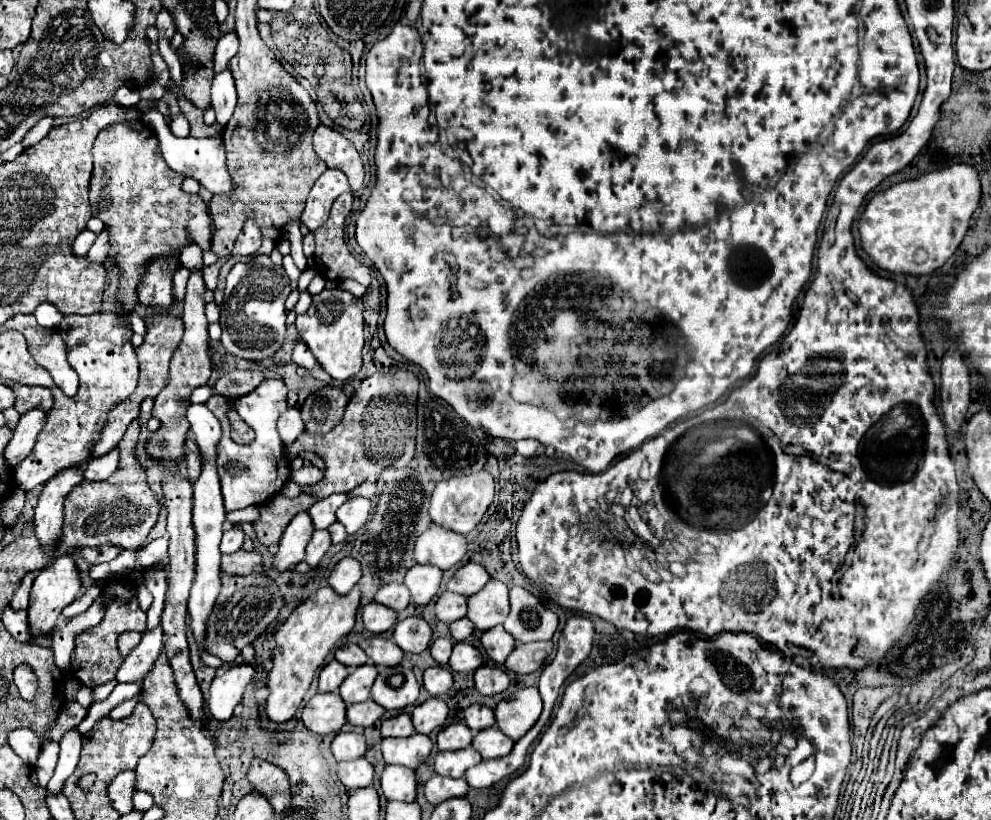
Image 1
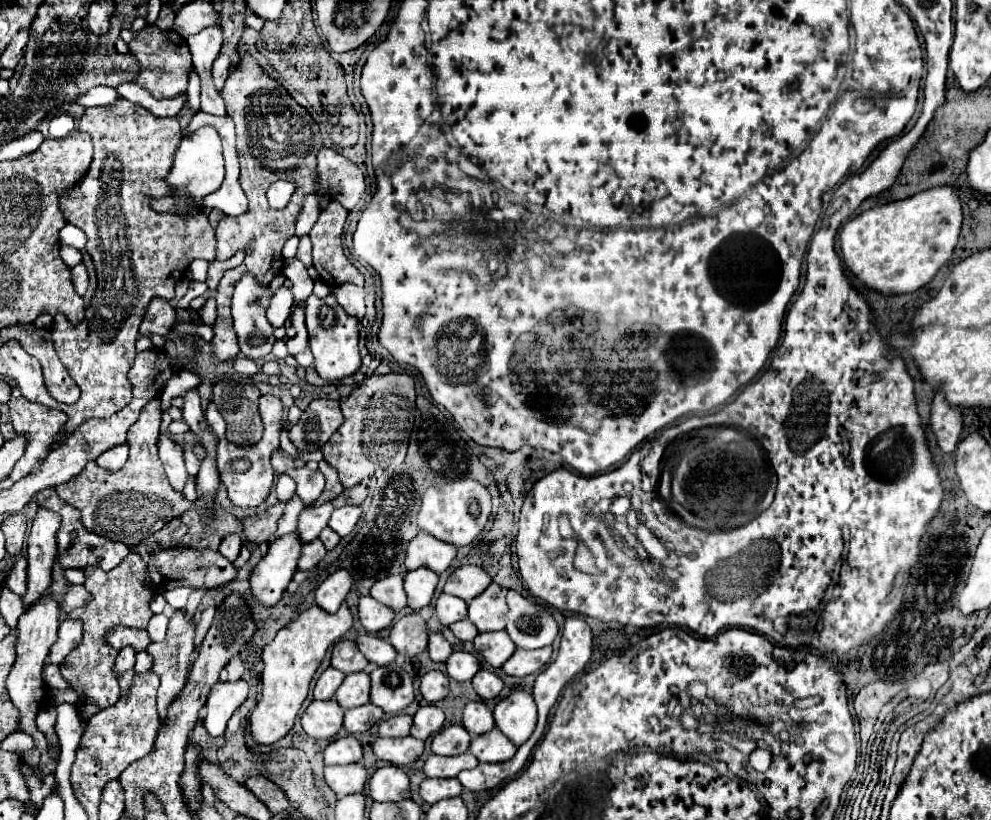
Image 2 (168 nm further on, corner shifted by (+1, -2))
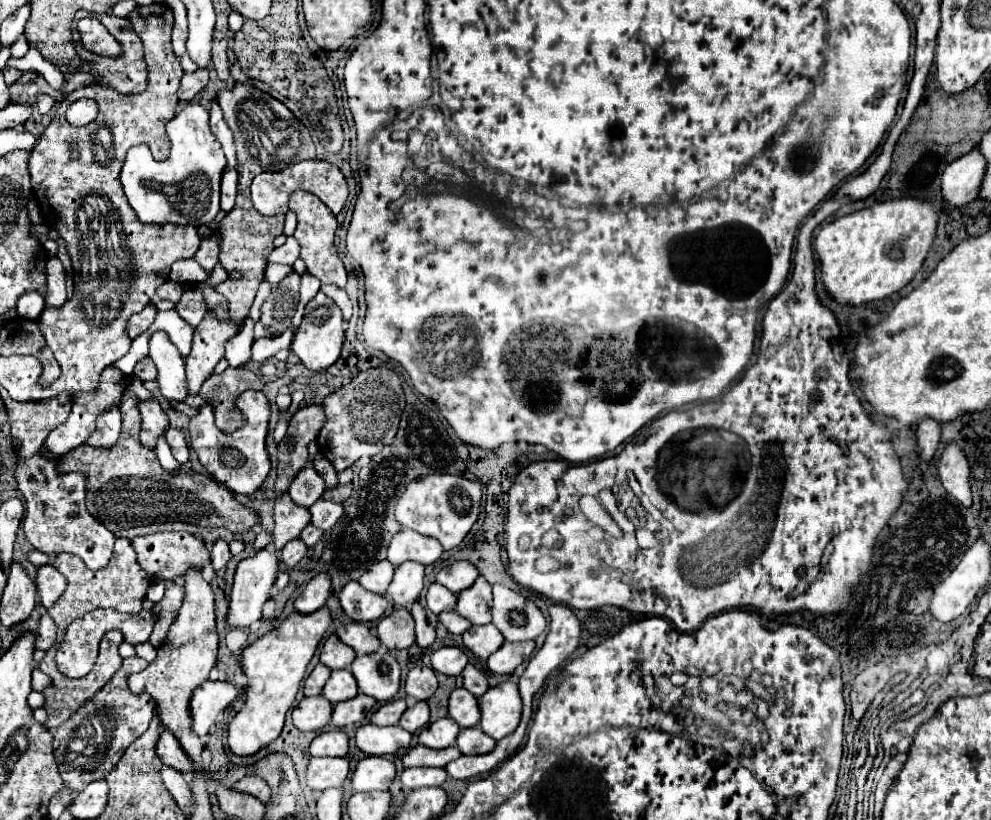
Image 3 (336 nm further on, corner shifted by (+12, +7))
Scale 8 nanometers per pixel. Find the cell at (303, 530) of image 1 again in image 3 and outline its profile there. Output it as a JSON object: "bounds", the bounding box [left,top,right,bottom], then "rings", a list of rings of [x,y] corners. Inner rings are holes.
{"bounds":[227,548,279,628],"rings":[[[269,548],[259,550],[255,556],[249,556],[239,562],[231,598],[229,598],[229,612],[227,612],[227,624],[231,628],[249,628],[261,618],[261,608],[269,600],[269,590],[277,578],[277,564],[279,564],[279,558]]]}

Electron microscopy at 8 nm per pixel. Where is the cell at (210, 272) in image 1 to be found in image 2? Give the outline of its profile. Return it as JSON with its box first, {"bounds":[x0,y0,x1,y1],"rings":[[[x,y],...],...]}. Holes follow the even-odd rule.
{"bounds":[206,253,244,293],"rings":[[[238,253],[236,257],[232,257],[232,259],[228,259],[228,261],[212,261],[212,263],[210,263],[208,279],[206,279],[210,293],[216,293],[218,281],[222,279],[224,271],[226,271],[226,269],[232,269],[232,267],[236,267],[236,265],[240,265],[240,263],[242,263],[242,259],[244,259],[244,255],[242,255],[242,253]],[[238,257],[240,257],[240,259],[238,259]]]}

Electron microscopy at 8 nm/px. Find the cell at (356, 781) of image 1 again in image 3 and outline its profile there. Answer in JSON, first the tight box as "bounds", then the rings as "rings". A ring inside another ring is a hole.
{"bounds":[307,758,349,790],"rings":[[[311,758],[307,766],[307,786],[311,790],[343,786],[347,774],[349,774],[347,758]]]}

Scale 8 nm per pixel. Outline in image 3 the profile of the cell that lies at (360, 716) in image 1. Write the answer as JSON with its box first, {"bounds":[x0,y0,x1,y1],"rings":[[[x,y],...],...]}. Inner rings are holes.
{"bounds":[331,694,377,728],"rings":[[[357,694],[351,700],[339,702],[333,708],[331,724],[337,726],[337,728],[351,726],[351,724],[359,724],[359,722],[363,722],[363,718],[367,716],[367,712],[371,712],[371,708],[375,704],[377,704],[377,700],[371,698],[371,696],[365,696],[365,694]]]}

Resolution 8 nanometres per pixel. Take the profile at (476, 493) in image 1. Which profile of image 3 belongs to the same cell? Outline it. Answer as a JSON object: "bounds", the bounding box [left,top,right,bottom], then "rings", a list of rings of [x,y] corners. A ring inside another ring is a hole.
{"bounds":[395,474,481,550],"rings":[[[433,474],[417,478],[407,484],[403,496],[395,506],[395,518],[403,528],[411,528],[423,536],[437,538],[445,550],[451,550],[463,542],[471,526],[479,518],[481,484],[463,476]]]}

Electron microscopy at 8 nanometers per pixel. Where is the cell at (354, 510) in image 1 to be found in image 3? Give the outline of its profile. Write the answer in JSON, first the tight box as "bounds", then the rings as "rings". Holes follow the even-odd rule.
{"bounds":[309,498,343,530],"rings":[[[319,498],[309,508],[309,512],[311,512],[311,524],[315,524],[321,530],[327,530],[343,516],[343,506],[337,502],[329,502],[329,500]]]}

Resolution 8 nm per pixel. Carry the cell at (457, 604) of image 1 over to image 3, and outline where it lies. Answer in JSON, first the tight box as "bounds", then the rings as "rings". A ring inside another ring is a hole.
{"bounds":[427,584,457,614],"rings":[[[431,584],[427,590],[427,606],[433,614],[441,614],[445,610],[455,610],[457,606],[457,594],[447,590],[441,584]]]}

